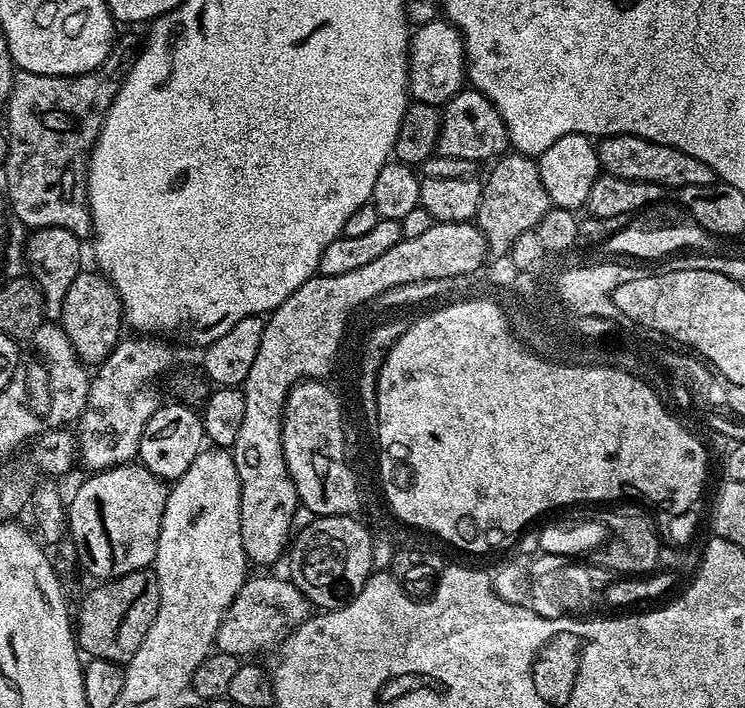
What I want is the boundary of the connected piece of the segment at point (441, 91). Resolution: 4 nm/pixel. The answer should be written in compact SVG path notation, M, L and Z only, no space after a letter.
M437 18L419 25L408 41L408 94L412 100L443 106L466 84L464 38L447 20Z

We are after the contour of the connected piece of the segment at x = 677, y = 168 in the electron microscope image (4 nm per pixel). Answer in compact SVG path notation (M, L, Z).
M606 136L599 141L600 167L607 175L637 180L647 184L657 184L666 190L685 188L686 186L706 186L717 183L714 170L690 154L682 154L674 146L650 142L641 136Z

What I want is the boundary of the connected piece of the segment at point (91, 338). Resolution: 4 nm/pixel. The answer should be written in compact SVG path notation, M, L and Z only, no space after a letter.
M81 270L70 282L70 290L66 290L66 298L62 301L62 314L58 324L77 358L85 366L99 366L110 353L116 349L116 343L122 339L122 331L126 321L124 307L108 277L99 271Z

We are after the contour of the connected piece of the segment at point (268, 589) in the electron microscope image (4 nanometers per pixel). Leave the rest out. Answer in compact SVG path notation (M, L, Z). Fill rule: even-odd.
M256 576L245 580L242 590L230 602L227 612L224 614L224 620L218 626L216 631L215 647L226 654L234 654L241 658L248 658L251 652L260 652L267 644L275 645L285 634L299 626L303 620L307 620L310 615L310 605L307 598L292 585L291 579L283 578L279 580L276 576Z

